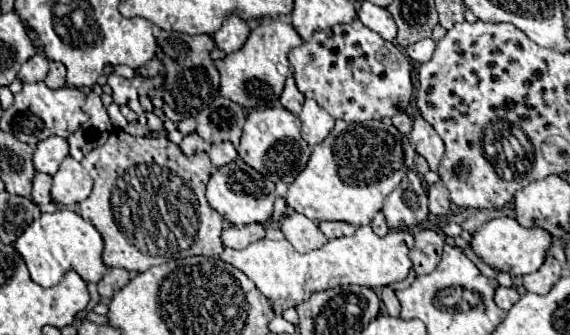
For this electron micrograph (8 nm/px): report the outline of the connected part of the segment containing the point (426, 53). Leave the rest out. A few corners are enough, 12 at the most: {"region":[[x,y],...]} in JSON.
{"region":[[432,38],[408,46],[406,52],[414,62],[432,58]]}

